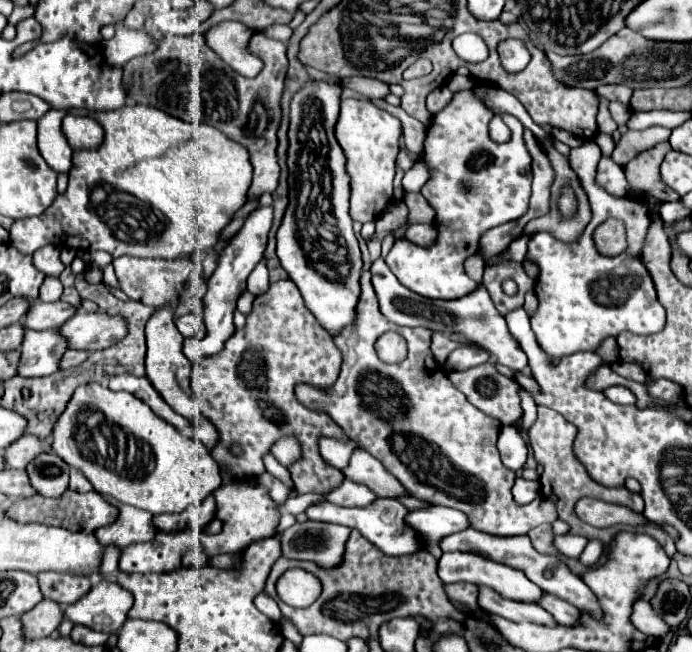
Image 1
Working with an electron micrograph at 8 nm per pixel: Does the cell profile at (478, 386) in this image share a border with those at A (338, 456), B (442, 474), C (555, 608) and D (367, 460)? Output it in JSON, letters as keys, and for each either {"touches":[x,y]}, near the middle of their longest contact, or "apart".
{"A":"apart","B":{"touches":[470,402]},"C":"apart","D":"apart"}

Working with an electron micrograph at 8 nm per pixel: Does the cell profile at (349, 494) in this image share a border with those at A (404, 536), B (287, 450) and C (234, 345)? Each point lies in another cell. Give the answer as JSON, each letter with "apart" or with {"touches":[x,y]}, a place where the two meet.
{"A":{"touches":[349,506]},"B":"apart","C":{"touches":[333,487]}}

